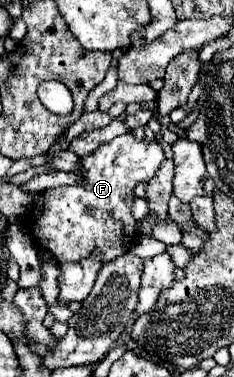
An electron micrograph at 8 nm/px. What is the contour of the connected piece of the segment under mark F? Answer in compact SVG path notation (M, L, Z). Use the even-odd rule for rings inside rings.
M132 133L100 145L90 157L80 157L82 167L78 175L82 185L46 189L34 195L34 229L30 223L30 237L34 237L42 249L50 251L58 265L66 261L82 261L96 249L100 249L106 263L114 261L128 251L128 245L136 237L136 221L130 213L132 191L138 183L152 179L164 159L160 143L140 141Z

